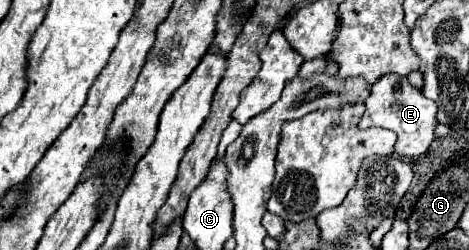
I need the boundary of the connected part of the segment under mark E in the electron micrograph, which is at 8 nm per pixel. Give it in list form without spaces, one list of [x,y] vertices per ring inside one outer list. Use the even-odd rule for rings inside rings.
[[[386,74],[386,76],[378,78],[378,82],[374,82],[372,92],[366,98],[364,106],[366,106],[366,110],[364,110],[358,126],[362,126],[362,128],[380,126],[380,128],[388,128],[388,130],[396,132],[398,140],[394,144],[394,154],[398,154],[402,158],[418,158],[430,148],[430,144],[434,140],[434,128],[438,124],[438,120],[436,120],[438,106],[434,102],[430,102],[422,94],[422,90],[414,88],[406,76]]]

